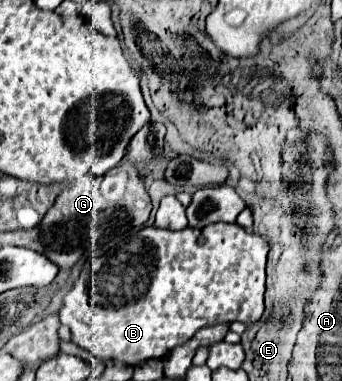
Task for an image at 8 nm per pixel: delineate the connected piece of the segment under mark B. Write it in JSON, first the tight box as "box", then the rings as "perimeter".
{"box":[60,223,268,365],"perimeter":[[[214,223],[204,229],[186,227],[180,231],[144,227],[108,255],[88,259],[72,289],[64,295],[60,321],[70,327],[70,341],[90,351],[98,361],[138,365],[148,359],[162,359],[174,347],[192,339],[202,327],[234,321],[256,323],[264,313],[266,255],[268,241],[256,233],[246,233],[236,223]]]}

